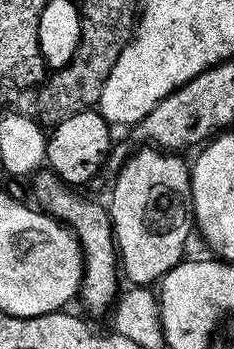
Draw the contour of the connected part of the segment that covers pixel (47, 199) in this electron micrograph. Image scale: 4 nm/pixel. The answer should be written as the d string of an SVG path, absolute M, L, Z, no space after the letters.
M42 169L33 176L34 191L32 187L32 199L45 214L51 215L59 223L65 223L77 237L79 245L82 246L82 285L80 288L80 300L94 315L102 315L113 308L119 294L118 279L120 280L120 264L118 262L118 247L114 244L114 227L110 223L110 213L105 206L102 207L94 199L81 195L81 190L75 189L58 176L55 171Z

